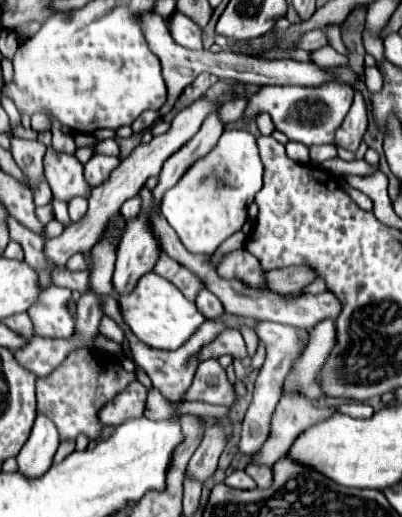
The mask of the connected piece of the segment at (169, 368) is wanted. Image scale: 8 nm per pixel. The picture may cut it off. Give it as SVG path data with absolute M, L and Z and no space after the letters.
M116 295L102 297L100 299L100 309L102 309L102 315L110 317L112 321L116 321L118 327L124 331L124 337L126 337L126 343L128 343L128 349L130 349L130 355L132 355L132 361L138 367L142 367L148 373L148 377L152 379L154 387L158 387L164 393L164 397L168 397L172 401L182 399L184 391L190 387L192 377L196 373L196 367L200 365L200 359L198 359L200 349L204 345L212 343L212 339L216 339L216 335L220 335L226 329L226 325L220 319L206 319L204 325L192 335L192 339L188 339L188 343L184 343L184 347L180 347L176 351L152 351L152 347L144 347L144 343L140 343L140 339L136 339L136 335L132 335L132 331L128 331L128 325L124 325L124 317L120 315L120 307L118 307Z

